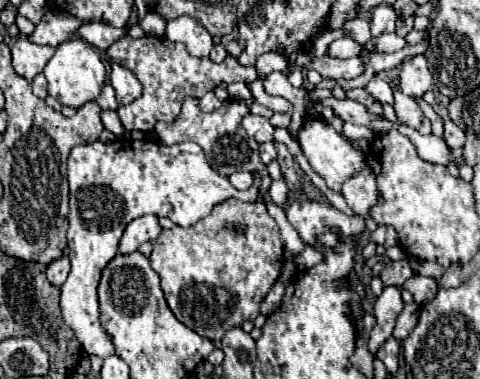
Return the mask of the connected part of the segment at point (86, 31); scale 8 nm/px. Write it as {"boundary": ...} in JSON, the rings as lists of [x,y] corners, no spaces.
{"boundary":[[[87,22],[77,30],[77,34],[85,42],[93,44],[95,48],[107,50],[115,40],[125,38],[129,34],[129,28],[127,26],[125,28],[115,28],[111,24],[103,24],[103,22]]]}

